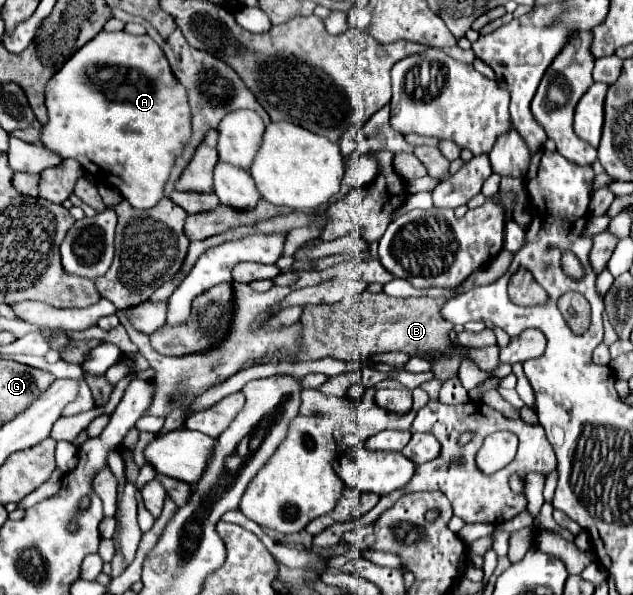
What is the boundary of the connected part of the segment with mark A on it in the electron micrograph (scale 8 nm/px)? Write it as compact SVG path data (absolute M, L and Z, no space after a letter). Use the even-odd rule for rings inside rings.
M100 31L90 43L86 43L86 47L82 47L80 51L76 51L70 61L58 71L58 75L54 75L48 85L46 85L46 107L48 107L48 123L42 129L42 143L44 147L48 147L50 151L56 151L56 155L62 155L64 159L76 159L84 171L88 171L90 175L96 177L96 183L100 185L108 185L112 189L118 189L122 193L122 197L132 203L136 209L148 209L154 207L162 197L164 197L164 185L174 169L174 163L178 159L178 155L182 155L184 147L190 141L190 103L186 99L186 89L182 87L182 83L178 83L178 79L174 79L174 73L170 71L170 63L168 59L162 55L162 49L148 37L148 35L128 35L126 31L116 31L116 33L106 33Z

